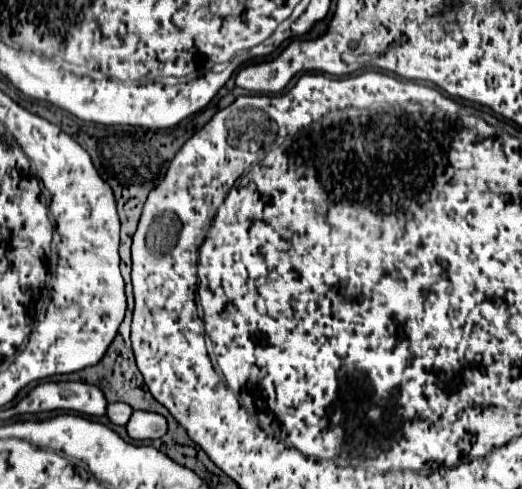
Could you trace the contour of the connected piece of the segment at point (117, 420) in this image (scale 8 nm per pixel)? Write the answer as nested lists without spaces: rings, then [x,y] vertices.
[[[115,402],[115,404],[107,406],[107,416],[109,416],[109,420],[113,424],[125,426],[129,422],[131,414],[133,414],[133,408],[129,404],[125,404],[125,402]]]

